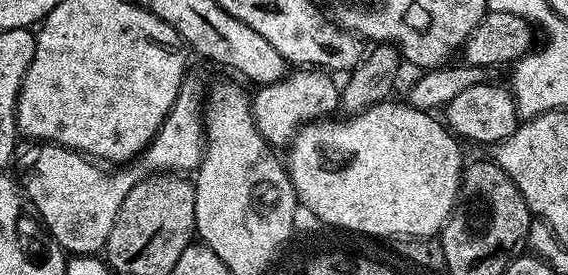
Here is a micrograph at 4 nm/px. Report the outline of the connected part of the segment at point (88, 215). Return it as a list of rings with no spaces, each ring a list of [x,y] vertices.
[[[194,73],[188,74],[177,93],[173,109],[167,114],[167,120],[138,160],[140,168],[123,165],[116,170],[119,171],[116,175],[107,176],[98,162],[57,143],[39,141],[31,145],[24,155],[22,152],[18,156],[17,167],[23,170],[23,179],[27,182],[26,198],[27,195],[31,198],[48,233],[60,243],[56,244],[75,257],[91,257],[102,252],[107,245],[109,229],[113,229],[113,221],[121,209],[121,201],[129,197],[129,191],[144,178],[145,173],[194,172],[205,150],[204,110],[205,86]]]

